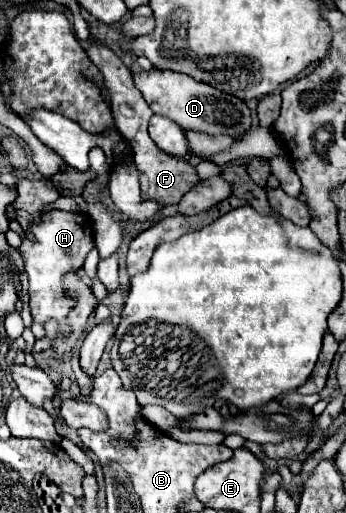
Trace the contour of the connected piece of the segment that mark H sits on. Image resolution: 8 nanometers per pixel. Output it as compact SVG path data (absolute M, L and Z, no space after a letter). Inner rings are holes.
M49 211L39 217L37 223L31 223L25 229L25 235L21 239L19 253L25 261L25 273L29 277L29 305L33 321L45 323L49 319L55 319L61 323L61 333L69 333L69 327L65 325L65 319L75 307L75 299L63 285L65 273L77 273L83 267L83 261L87 253L95 247L93 241L93 229L91 221L85 213L71 213L71 211Z

